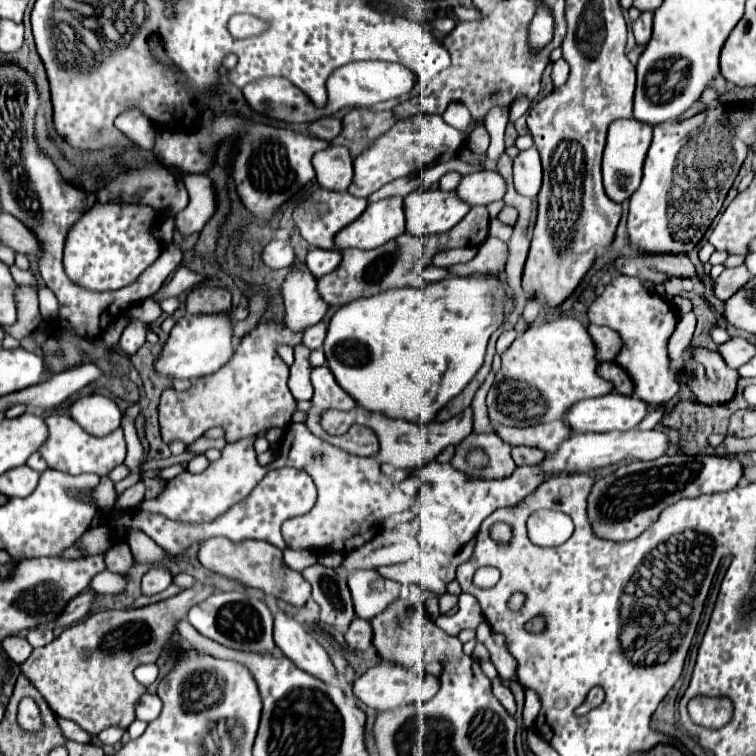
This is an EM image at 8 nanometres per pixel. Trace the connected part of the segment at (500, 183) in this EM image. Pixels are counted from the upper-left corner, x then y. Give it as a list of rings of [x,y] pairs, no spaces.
[[[475,171],[463,175],[457,185],[457,197],[467,205],[489,205],[493,201],[501,201],[505,195],[505,181],[497,171]]]

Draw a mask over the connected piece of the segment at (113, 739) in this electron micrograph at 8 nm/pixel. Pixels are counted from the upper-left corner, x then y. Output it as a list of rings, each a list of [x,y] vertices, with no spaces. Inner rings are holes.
[[[107,727],[107,729],[103,729],[103,733],[99,733],[97,737],[99,737],[99,741],[103,743],[103,745],[115,745],[115,743],[119,743],[121,741],[121,737],[123,737],[123,733],[125,733],[125,729],[123,727]]]

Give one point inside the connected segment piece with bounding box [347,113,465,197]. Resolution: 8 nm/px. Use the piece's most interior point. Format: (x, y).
(414, 143)

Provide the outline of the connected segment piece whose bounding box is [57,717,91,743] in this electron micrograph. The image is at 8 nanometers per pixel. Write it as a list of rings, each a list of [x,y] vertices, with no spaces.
[[[57,717],[57,725],[61,727],[61,731],[63,731],[63,735],[67,739],[73,739],[77,743],[89,743],[91,741],[91,735],[87,735],[85,729],[81,729],[79,725],[75,725],[73,721],[67,721],[63,717]]]

